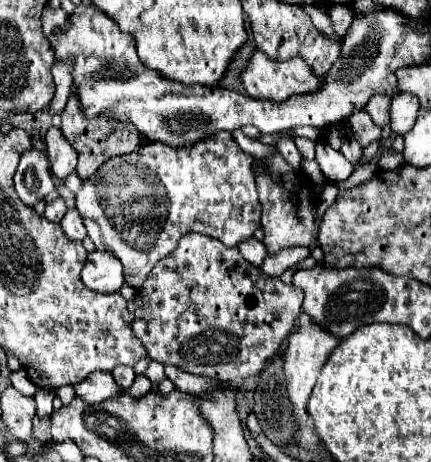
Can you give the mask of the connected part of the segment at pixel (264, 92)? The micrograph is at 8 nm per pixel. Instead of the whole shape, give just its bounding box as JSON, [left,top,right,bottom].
[240,50,320,100]

